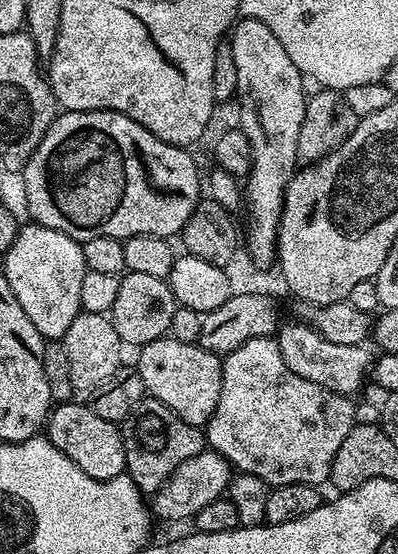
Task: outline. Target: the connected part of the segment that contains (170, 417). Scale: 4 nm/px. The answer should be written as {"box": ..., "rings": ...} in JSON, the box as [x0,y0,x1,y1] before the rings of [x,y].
{"box":[121,398,205,494],"rings":[[[144,398],[122,421],[121,431],[125,446],[126,475],[145,494],[153,494],[181,466],[181,462],[189,462],[198,452],[204,451],[205,432],[198,424],[185,422],[169,406],[160,400]]]}

